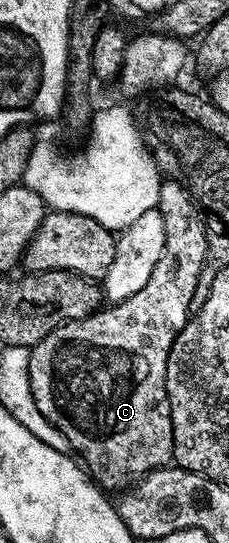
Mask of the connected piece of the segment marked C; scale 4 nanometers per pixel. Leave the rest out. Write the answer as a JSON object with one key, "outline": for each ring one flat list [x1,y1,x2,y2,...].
{"outline":[[166,179,163,182,160,193,158,194,159,213,164,219,164,233,166,234,166,248,163,256,160,257,159,263,152,270,151,279,138,293,128,297,122,303,115,303,107,306,105,309,99,309,93,315,86,319,72,319,57,327,48,337,44,337,34,347,30,348,30,360,28,361,28,377,31,383,32,397,35,399,36,408,48,419,68,439,71,448,86,458,85,466,92,476,94,483,98,487,105,489,107,492,121,492,123,489,130,489,137,484,139,479,152,471,158,470,159,467,165,467,174,458,174,438,172,437,172,417,170,416,170,402,166,392,166,362,170,356,172,345,176,337,185,328,188,322,188,316,191,314,192,306,190,302,194,299,194,294,198,291,198,278,202,275,202,266,208,263,208,244,206,242,206,224,199,218,200,211,196,206,193,197,189,195,185,187,175,179]]}

